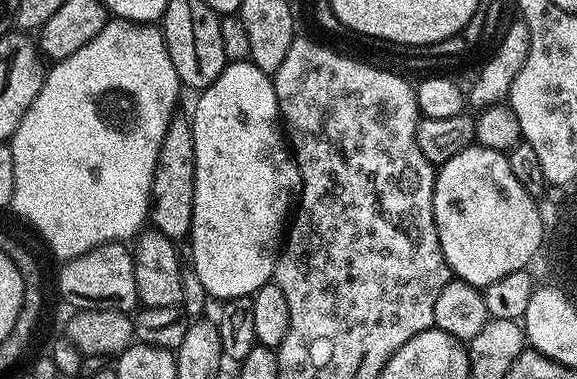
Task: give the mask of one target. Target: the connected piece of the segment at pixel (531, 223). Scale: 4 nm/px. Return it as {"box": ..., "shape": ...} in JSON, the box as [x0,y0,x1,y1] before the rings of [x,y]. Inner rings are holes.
{"box":[433,145,543,289],"shape":[[[471,145],[463,149],[463,153],[455,153],[451,161],[436,168],[433,212],[439,245],[443,249],[443,257],[450,272],[478,289],[491,285],[491,281],[499,281],[499,277],[507,277],[507,273],[526,270],[543,236],[538,200],[530,197],[527,189],[523,189],[523,185],[515,181],[508,154],[480,145]]]}

